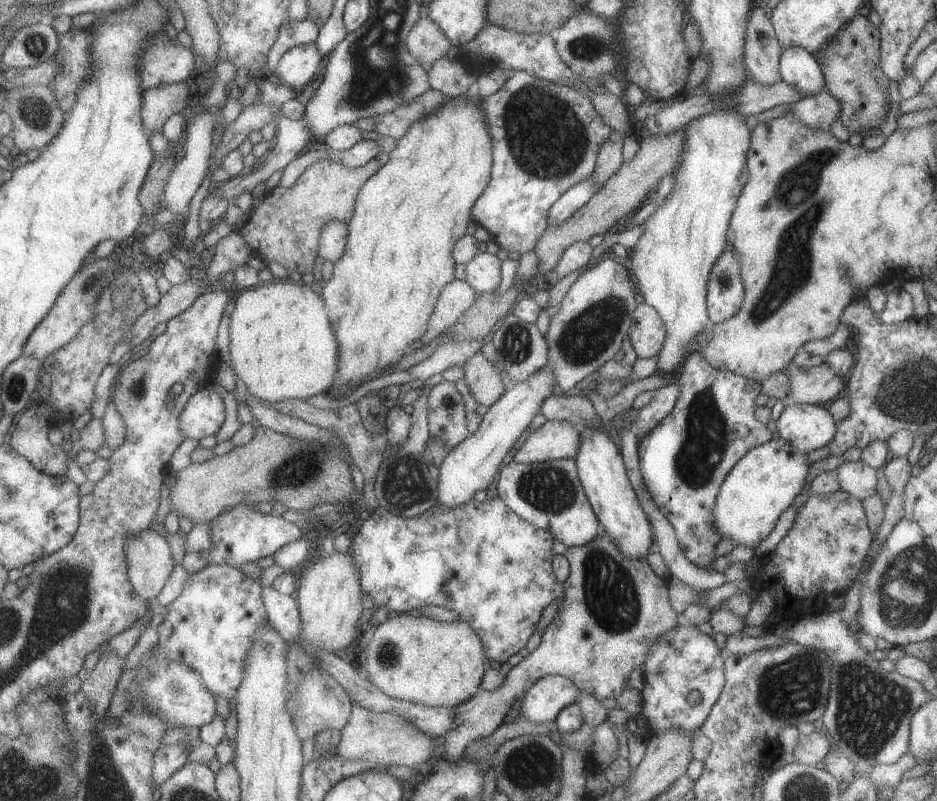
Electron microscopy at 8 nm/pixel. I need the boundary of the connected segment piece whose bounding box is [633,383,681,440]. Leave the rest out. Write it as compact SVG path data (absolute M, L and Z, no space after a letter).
M676 383L668 384L653 392L650 404L639 409L639 415L633 424L638 440L654 428L664 417L667 417L680 398L681 390Z

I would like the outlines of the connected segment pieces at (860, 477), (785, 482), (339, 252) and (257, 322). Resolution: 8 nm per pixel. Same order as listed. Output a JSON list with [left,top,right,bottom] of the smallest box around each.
[[836,461,877,501],[714,437,811,548],[321,220,350,264],[230,278,340,403]]

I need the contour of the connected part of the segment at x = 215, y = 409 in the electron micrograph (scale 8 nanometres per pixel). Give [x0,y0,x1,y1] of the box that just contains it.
[181,388,226,437]

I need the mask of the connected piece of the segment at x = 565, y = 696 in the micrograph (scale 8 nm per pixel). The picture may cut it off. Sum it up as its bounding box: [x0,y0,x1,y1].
[520,675,579,722]

